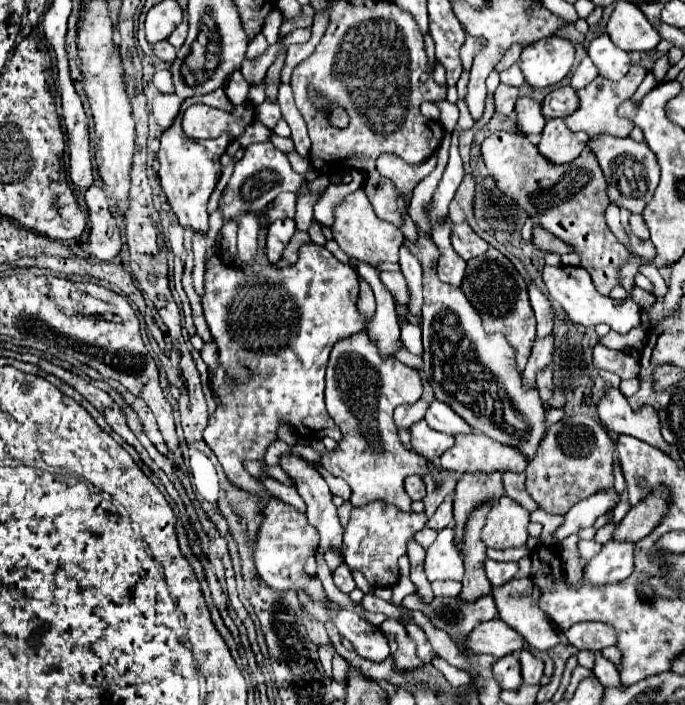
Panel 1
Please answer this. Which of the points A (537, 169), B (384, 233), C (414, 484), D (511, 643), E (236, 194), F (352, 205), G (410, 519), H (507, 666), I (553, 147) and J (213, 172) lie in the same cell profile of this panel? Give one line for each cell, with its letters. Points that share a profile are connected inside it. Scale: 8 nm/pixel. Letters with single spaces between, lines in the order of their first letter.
A
B F
C
D
E
G
H
I
J

